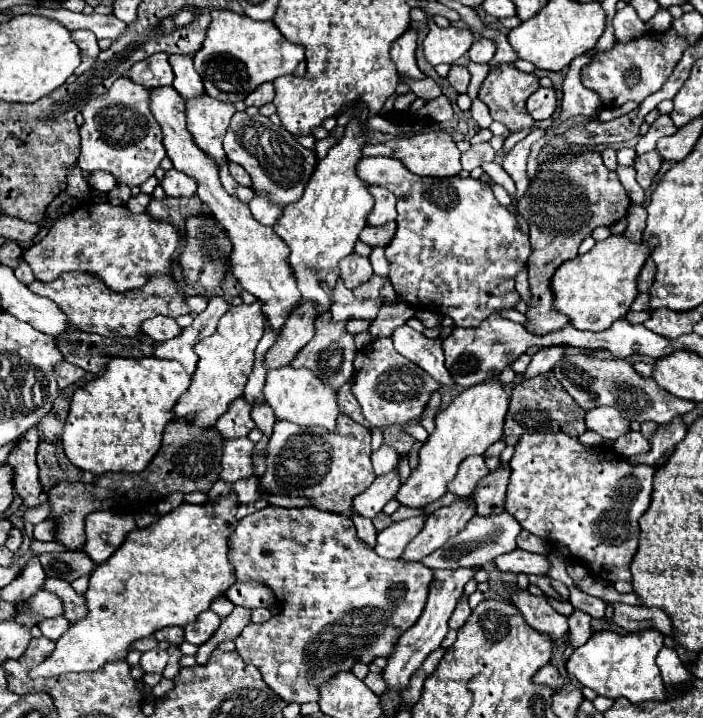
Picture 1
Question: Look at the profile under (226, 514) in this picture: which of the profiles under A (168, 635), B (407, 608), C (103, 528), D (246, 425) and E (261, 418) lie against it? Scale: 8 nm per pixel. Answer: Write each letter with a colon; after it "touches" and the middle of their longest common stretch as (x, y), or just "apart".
A: touches (167, 626)
B: touches (229, 552)
C: touches (118, 547)
D: apart
E: apart

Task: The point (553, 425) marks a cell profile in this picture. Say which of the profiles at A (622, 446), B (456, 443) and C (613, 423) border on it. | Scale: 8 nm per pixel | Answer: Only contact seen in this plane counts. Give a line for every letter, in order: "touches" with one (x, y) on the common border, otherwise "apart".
A: apart
B: touches (505, 417)
C: touches (585, 420)

